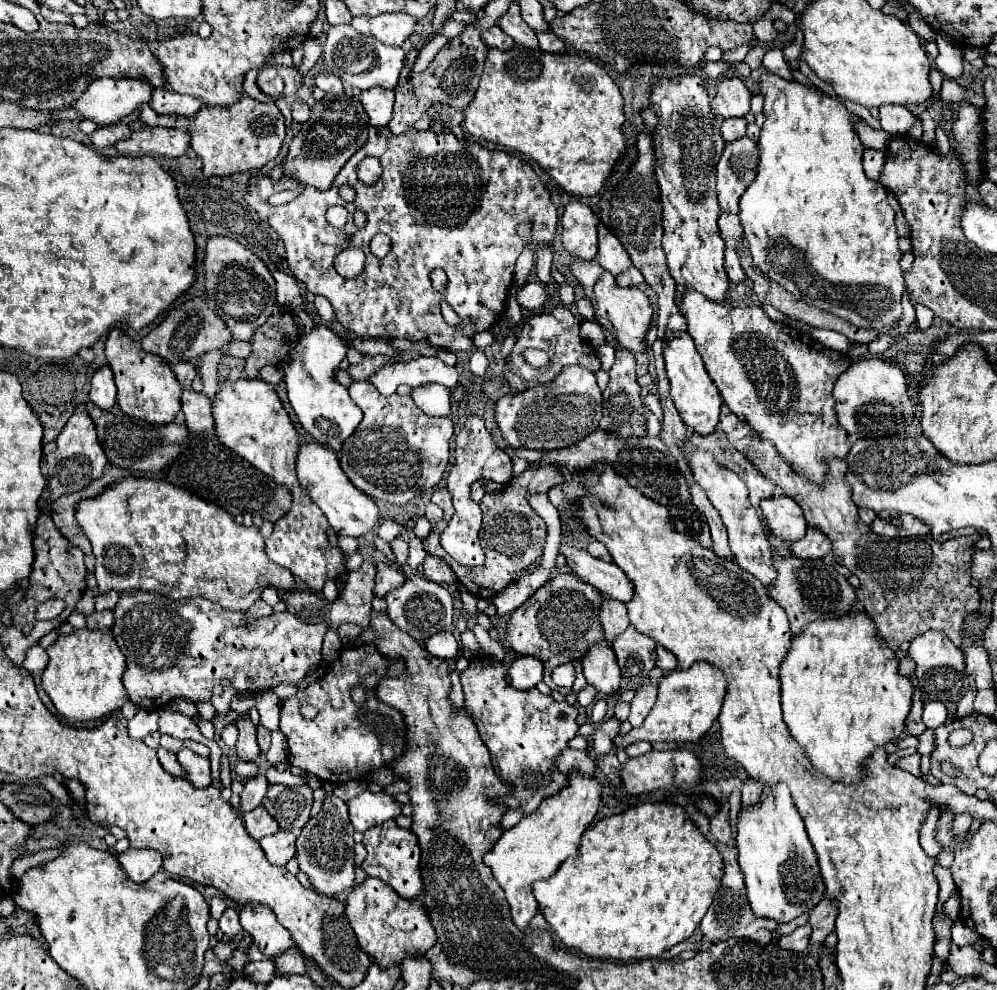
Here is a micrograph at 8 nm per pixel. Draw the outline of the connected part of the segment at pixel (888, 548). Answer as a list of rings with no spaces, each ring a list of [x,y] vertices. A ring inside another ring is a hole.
[[[725,403],[721,405],[719,425],[737,451],[747,455],[747,459],[767,479],[781,487],[787,497],[795,499],[795,503],[805,511],[807,525],[819,527],[829,535],[839,563],[859,577],[861,587],[857,589],[857,597],[891,649],[899,649],[901,643],[913,641],[917,635],[931,629],[945,633],[953,641],[965,639],[965,619],[967,615],[977,613],[981,601],[979,591],[971,585],[971,539],[975,539],[975,535],[953,537],[945,543],[937,543],[929,535],[915,539],[883,539],[857,517],[857,507],[851,501],[851,487],[843,479],[847,469],[845,461],[829,461],[825,485],[815,487],[815,483],[793,475],[795,471],[777,455],[775,447],[759,439],[759,435],[737,419]]]

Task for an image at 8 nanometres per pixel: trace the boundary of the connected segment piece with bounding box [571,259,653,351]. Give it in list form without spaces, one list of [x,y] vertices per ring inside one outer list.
[[[575,259],[571,265],[571,273],[579,281],[585,297],[593,303],[595,319],[621,343],[621,347],[629,351],[643,351],[645,333],[653,317],[653,307],[649,303],[649,297],[637,287],[619,287],[615,281],[615,275],[605,271],[595,259],[593,261]]]

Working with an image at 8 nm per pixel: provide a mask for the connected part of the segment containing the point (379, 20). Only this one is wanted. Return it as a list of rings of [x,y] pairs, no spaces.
[[[385,13],[377,17],[367,17],[367,15],[353,17],[351,27],[363,35],[379,39],[385,45],[401,47],[403,41],[413,33],[415,23],[417,21],[405,13]]]

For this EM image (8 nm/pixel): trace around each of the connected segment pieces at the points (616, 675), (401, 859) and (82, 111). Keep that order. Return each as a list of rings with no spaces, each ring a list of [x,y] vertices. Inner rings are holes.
[[[603,641],[593,647],[583,657],[583,673],[589,685],[593,685],[603,695],[619,695],[621,673],[613,649]]]
[[[385,821],[381,827],[373,827],[373,831],[365,831],[363,845],[367,849],[367,857],[363,861],[363,871],[369,877],[377,877],[385,881],[389,887],[393,887],[403,899],[417,899],[423,891],[423,879],[421,879],[421,847],[417,843],[417,837],[413,837],[411,829],[403,829],[397,825],[397,821]]]
[[[95,79],[81,95],[81,99],[77,99],[73,103],[73,109],[77,111],[77,115],[81,119],[89,119],[95,125],[113,125],[119,119],[127,117],[129,113],[133,113],[137,107],[141,107],[143,103],[147,103],[151,99],[151,91],[153,87],[145,81],[145,79]]]

